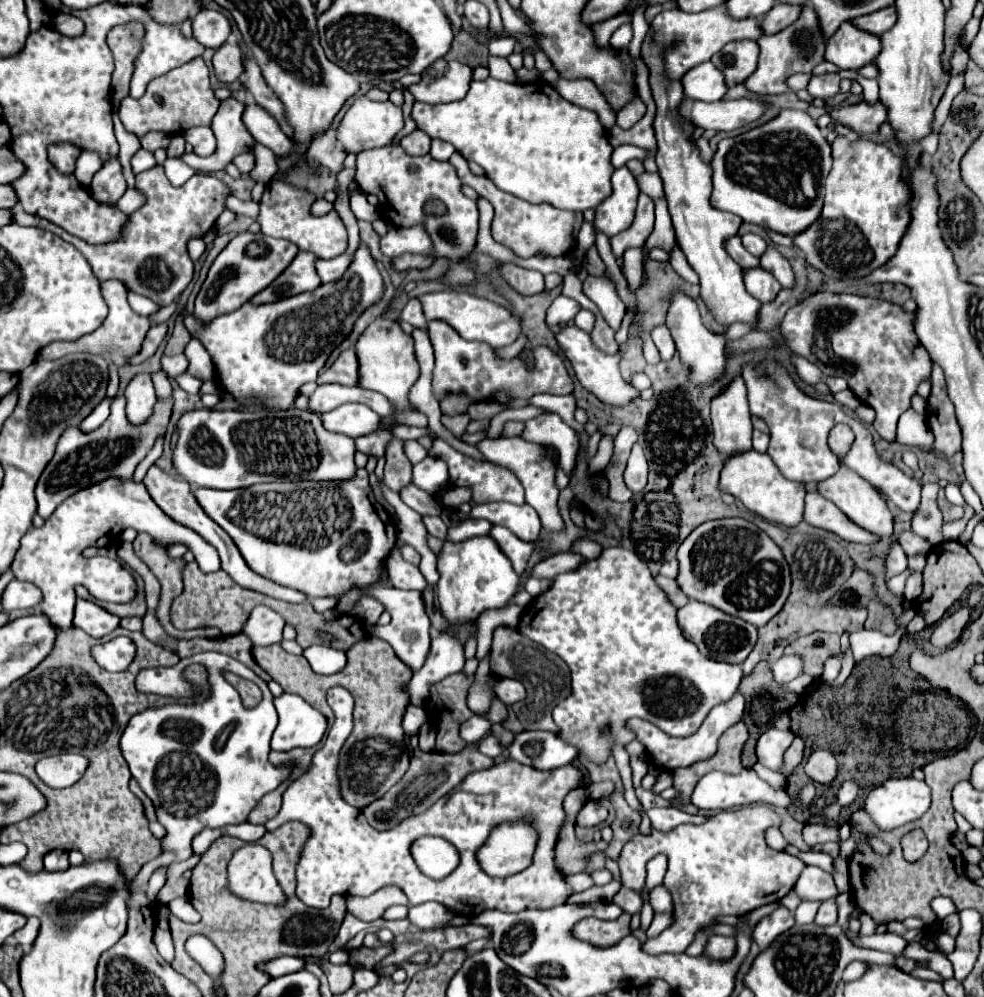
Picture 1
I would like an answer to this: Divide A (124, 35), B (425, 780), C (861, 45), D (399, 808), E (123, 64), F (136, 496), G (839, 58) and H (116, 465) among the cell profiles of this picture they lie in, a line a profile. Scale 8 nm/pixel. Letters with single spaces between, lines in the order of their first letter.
A E
B D
C G
F
H

